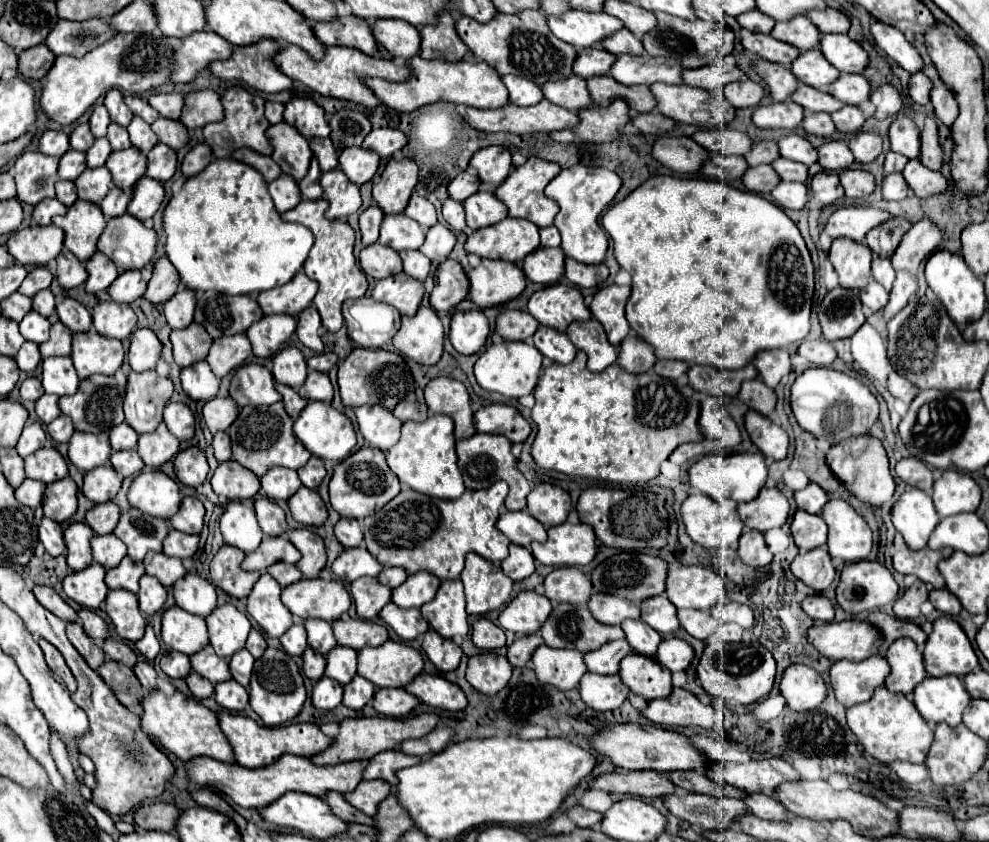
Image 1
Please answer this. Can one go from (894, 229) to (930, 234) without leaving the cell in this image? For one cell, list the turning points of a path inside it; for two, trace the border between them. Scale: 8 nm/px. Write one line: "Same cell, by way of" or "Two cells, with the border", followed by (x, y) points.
Two cells, with the border (891, 259), (907, 230), (911, 229), (912, 223)

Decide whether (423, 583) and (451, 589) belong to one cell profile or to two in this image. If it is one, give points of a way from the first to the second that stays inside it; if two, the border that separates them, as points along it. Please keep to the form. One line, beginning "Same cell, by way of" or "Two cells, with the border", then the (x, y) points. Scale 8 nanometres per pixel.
Two cells, with the border (421, 609), (423, 604), (435, 598), (442, 581)

